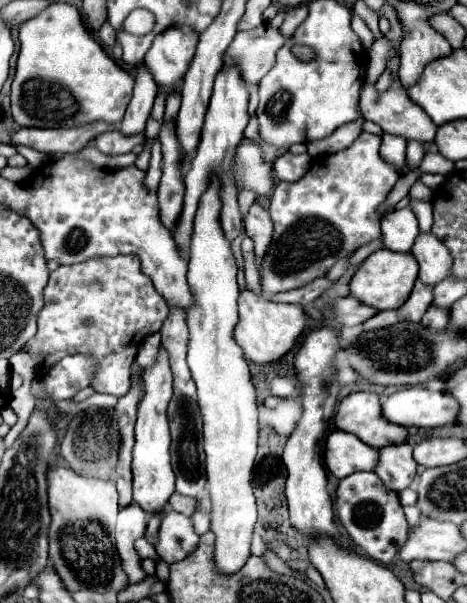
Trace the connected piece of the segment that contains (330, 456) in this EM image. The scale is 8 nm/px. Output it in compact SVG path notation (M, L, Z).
M334 430L326 438L324 460L328 470L340 480L360 470L374 470L378 464L378 450L360 442L354 434Z

